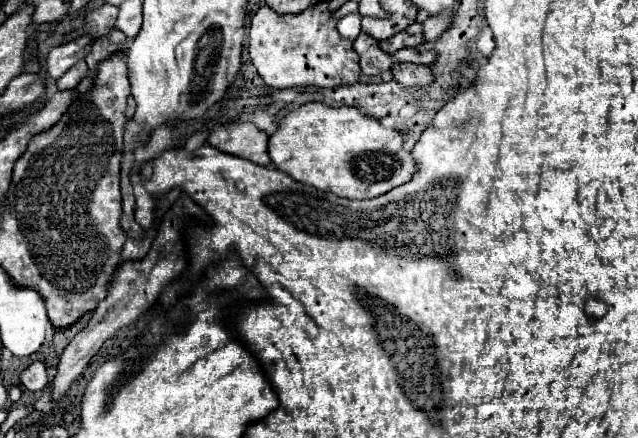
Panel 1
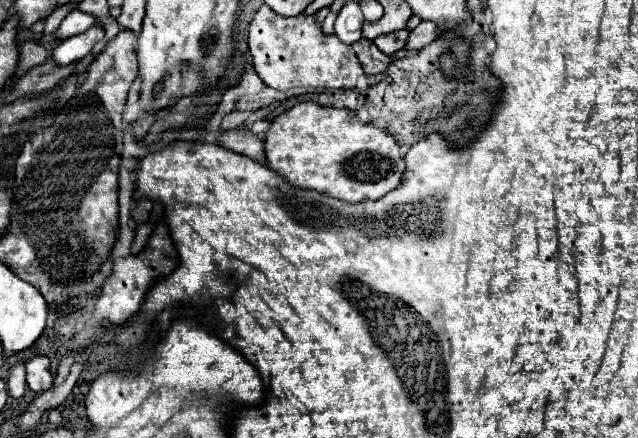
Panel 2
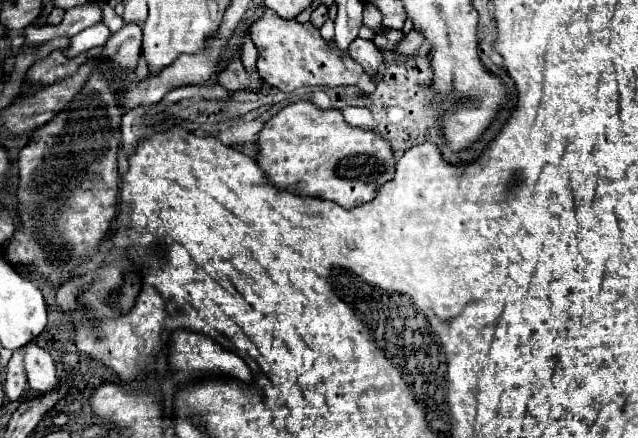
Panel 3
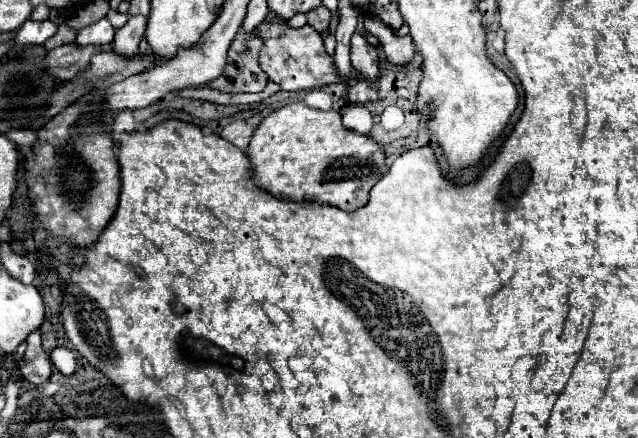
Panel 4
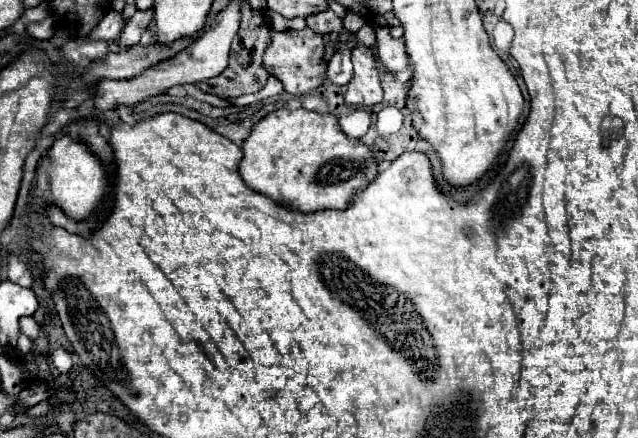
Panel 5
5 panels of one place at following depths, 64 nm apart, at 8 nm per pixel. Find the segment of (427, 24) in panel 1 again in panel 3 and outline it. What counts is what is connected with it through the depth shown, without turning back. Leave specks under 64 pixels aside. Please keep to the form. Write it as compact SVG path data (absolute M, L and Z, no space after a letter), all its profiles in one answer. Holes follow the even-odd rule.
M410 32L410 34L406 34L406 38L402 38L398 44L396 44L396 52L398 54L404 54L404 56L414 56L420 48L422 48L422 44L424 44L424 38L422 38L422 34L418 34L418 32Z

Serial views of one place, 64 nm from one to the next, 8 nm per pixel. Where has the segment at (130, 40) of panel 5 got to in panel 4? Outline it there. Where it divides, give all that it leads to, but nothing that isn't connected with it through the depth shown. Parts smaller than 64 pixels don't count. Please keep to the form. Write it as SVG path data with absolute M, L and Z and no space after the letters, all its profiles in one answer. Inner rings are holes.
M132 16L118 32L112 42L114 52L122 56L134 56L138 52L138 44L146 30L146 18L144 16Z

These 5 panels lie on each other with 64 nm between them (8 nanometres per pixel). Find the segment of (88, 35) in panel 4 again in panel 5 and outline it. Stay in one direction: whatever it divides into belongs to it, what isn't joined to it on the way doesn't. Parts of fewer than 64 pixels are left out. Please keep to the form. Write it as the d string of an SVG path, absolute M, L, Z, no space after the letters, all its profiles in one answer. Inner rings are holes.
M108 10L104 14L102 22L96 26L96 30L90 34L90 40L118 40L124 24L126 24L126 20L120 12Z

